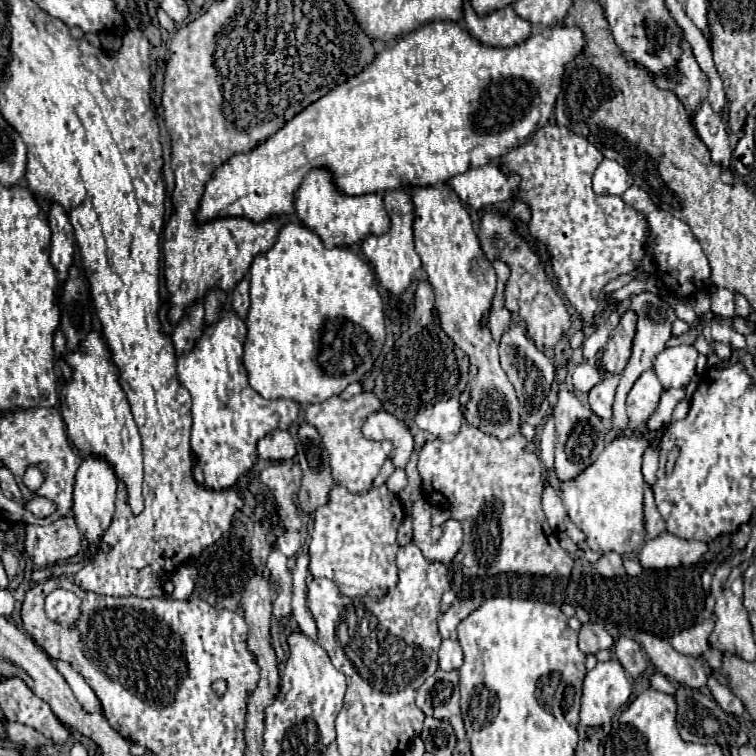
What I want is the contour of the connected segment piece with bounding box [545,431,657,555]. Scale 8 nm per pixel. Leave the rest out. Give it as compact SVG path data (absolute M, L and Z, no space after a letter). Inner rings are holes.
M655 431L645 435L617 435L609 441L603 453L593 465L577 473L571 481L561 481L555 469L545 473L547 483L561 497L569 519L583 529L587 535L587 545L593 551L617 551L631 553L643 545L643 475L641 475L641 457L643 451L655 441Z

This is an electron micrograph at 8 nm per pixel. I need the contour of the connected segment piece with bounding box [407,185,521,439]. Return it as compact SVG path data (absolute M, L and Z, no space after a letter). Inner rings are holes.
M409 187L407 191L415 207L415 251L421 257L429 283L435 289L435 309L441 327L453 339L453 343L469 355L471 367L475 369L471 379L471 401L467 403L465 417L477 429L493 437L507 439L517 433L521 423L517 413L519 401L515 401L515 389L499 365L491 333L479 327L479 321L491 307L495 295L495 269L483 255L473 231L473 221L459 195L451 187Z

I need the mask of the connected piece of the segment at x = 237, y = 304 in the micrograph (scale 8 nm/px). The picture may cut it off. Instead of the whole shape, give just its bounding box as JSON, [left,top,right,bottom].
[231,277,249,317]

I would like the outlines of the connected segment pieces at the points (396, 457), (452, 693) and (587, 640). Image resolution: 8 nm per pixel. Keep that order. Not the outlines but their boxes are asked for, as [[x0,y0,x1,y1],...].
[[363,411,413,469],[417,669,465,739],[579,623,613,655]]

